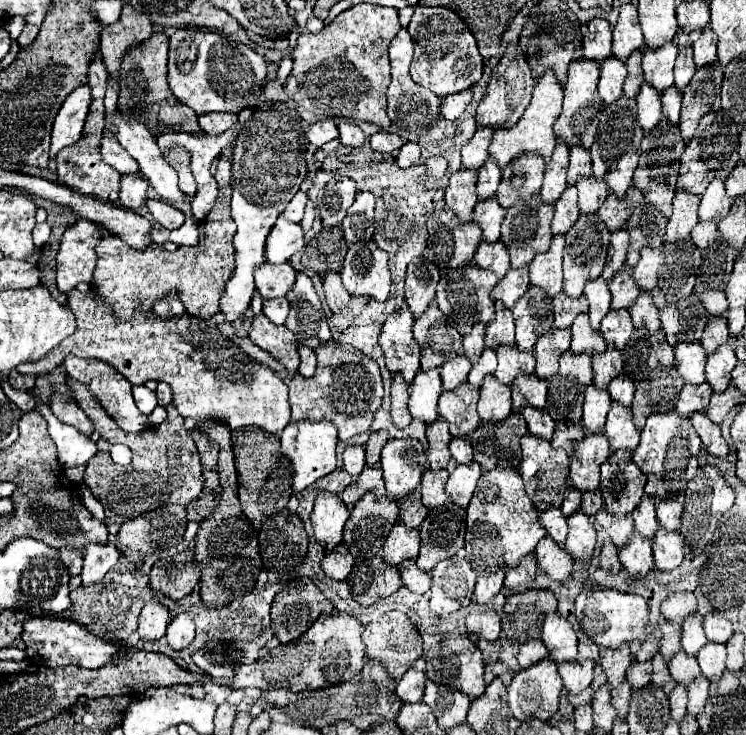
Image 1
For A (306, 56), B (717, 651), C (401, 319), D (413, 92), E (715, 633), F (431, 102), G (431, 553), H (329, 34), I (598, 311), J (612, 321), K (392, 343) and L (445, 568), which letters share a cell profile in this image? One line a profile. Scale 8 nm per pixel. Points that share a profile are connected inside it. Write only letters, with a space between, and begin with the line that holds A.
A H
B
C K
D F
E
G
I
J
L

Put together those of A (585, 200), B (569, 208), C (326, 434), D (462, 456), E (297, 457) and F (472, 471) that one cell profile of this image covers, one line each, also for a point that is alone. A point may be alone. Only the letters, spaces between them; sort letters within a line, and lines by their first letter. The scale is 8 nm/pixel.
A
B
C E
D
F

